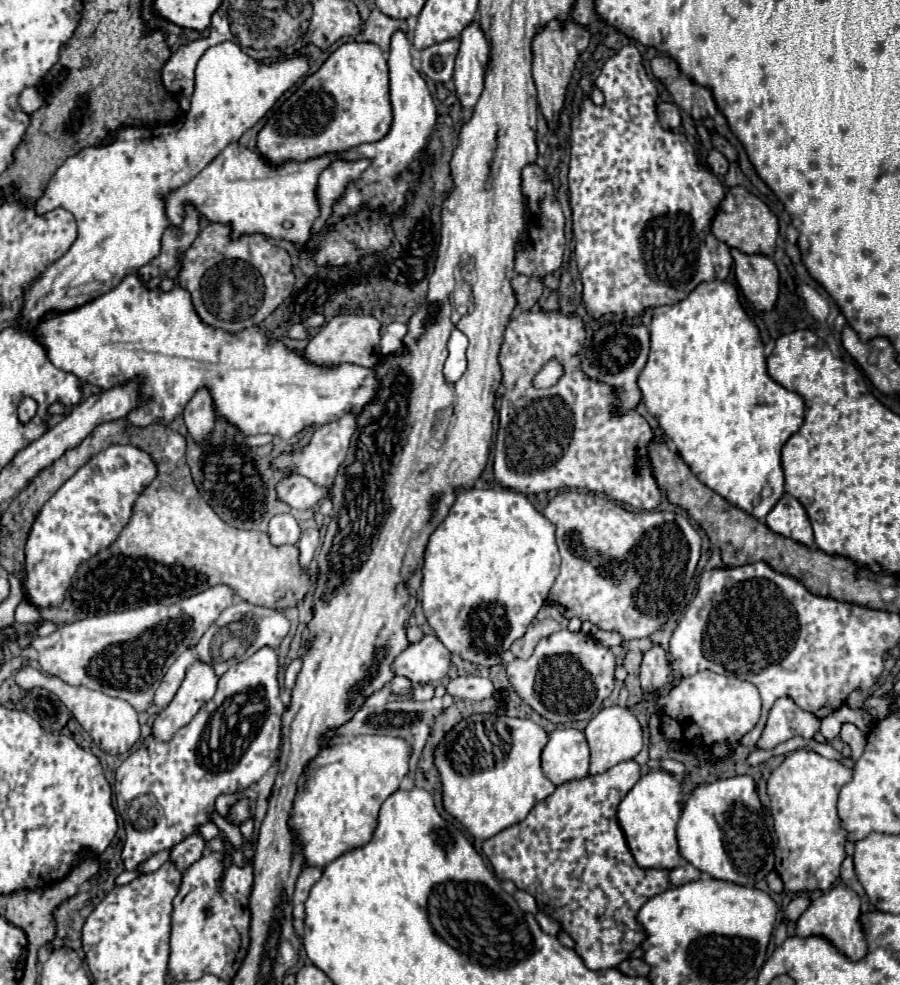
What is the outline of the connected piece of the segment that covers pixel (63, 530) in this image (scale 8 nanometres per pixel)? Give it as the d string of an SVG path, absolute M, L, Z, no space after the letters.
M110 445L108 449L94 455L82 469L78 469L42 507L38 513L28 543L26 543L26 593L28 601L36 607L54 607L60 605L64 599L64 593L70 585L72 575L76 573L78 565L82 561L88 561L98 551L106 549L122 531L122 527L128 523L132 515L132 505L136 497L142 493L142 489L152 483L156 477L156 465L138 447L132 445Z

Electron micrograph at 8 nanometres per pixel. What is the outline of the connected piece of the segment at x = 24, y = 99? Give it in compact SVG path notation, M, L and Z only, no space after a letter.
M24 89L22 93L20 93L20 97L18 97L18 105L22 107L22 111L24 113L34 113L40 105L42 105L42 99L38 97L38 93L36 93L36 89Z

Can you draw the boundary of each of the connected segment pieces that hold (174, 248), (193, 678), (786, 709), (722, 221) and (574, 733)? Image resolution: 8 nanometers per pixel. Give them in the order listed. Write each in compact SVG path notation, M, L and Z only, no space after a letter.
M186 207L186 219L182 227L168 227L164 231L160 255L138 271L142 283L148 289L158 287L164 277L170 277L170 279L178 277L182 255L184 251L188 251L188 247L194 243L196 235L200 233L198 219L200 219L198 211L194 207Z
M196 659L188 669L178 693L172 703L160 711L152 725L152 735L160 741L172 739L174 731L192 721L192 717L200 711L204 703L208 703L216 693L218 675L208 667L208 663L200 663Z
M780 697L768 715L768 723L766 723L764 733L758 741L758 747L774 749L778 743L788 741L794 735L812 739L814 733L818 733L818 729L820 729L818 717L796 707L796 703L792 703L792 699Z
M730 187L724 201L720 203L718 215L712 221L712 233L716 239L724 241L728 247L744 251L746 255L762 253L770 257L776 251L778 219L756 195L748 193L744 187Z
M578 729L550 733L550 741L542 751L542 769L554 785L588 777L590 751L584 733Z

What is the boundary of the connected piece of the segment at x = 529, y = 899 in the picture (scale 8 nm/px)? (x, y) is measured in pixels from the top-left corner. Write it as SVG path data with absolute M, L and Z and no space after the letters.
M516 891L516 893L514 893L514 899L518 901L518 905L520 905L522 911L526 911L526 913L534 913L534 915L538 913L538 907L536 907L534 897L528 895L526 891Z

